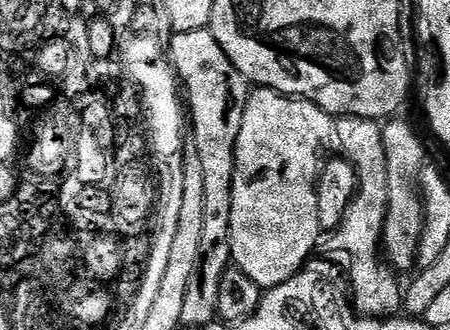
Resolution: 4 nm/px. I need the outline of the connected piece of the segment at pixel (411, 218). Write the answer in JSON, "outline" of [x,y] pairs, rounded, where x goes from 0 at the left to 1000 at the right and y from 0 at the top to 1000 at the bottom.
{"outline":[[[869,361],[849,376],[853,467],[862,485],[862,564],[867,567],[867,621],[858,639],[858,670],[849,700],[849,758],[853,785],[869,812],[922,809],[929,785],[929,748],[938,718],[938,691],[947,682],[942,609],[924,567],[929,524],[942,506],[947,461],[938,452],[938,424],[920,403],[920,388],[902,364]]]}

